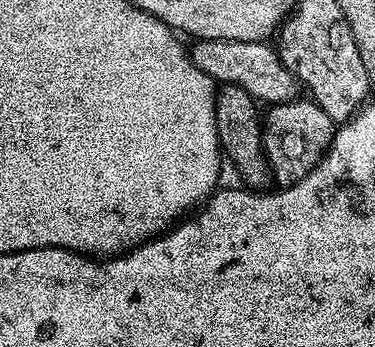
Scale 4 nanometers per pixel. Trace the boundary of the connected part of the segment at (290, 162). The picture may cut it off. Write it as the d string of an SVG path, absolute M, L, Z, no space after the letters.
M295 99L284 104L273 104L267 111L269 111L268 121L266 117L266 124L262 130L264 152L267 154L271 176L277 186L296 185L324 158L324 154L328 151L328 146L332 144L334 122L330 119L330 115L326 115L326 111L322 111L322 107L318 107L315 101L311 99L305 99L305 101Z

